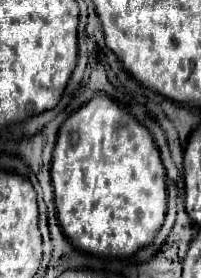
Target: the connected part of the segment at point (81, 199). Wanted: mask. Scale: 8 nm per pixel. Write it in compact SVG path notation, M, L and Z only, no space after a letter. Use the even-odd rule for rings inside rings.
M97 92L63 122L53 150L51 180L59 224L71 244L83 252L97 256L131 256L139 248L151 244L163 224L167 212L167 178L157 144L153 142L151 132L105 92ZM119 124L123 130L117 136L115 126Z

